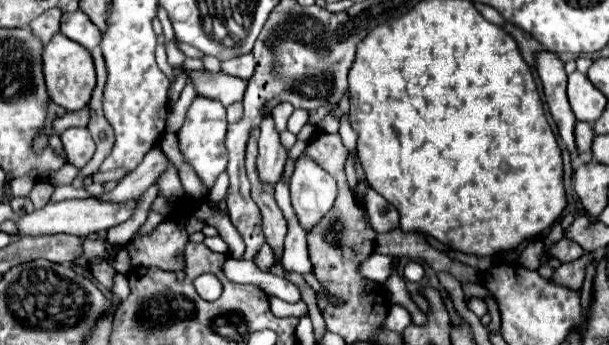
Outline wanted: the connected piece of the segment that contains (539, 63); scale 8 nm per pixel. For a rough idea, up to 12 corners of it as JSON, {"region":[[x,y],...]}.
{"region":[[536,53],[548,109],[574,155],[576,117],[566,97],[564,61]]}

